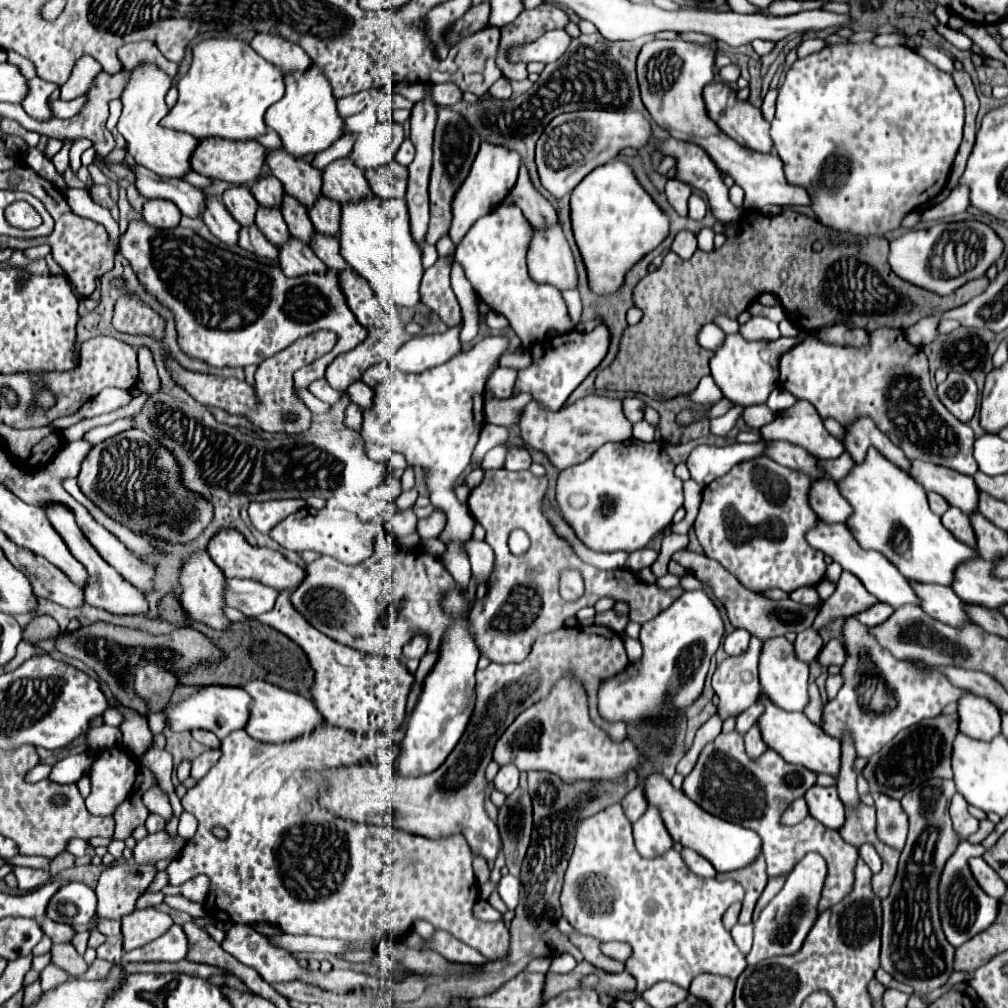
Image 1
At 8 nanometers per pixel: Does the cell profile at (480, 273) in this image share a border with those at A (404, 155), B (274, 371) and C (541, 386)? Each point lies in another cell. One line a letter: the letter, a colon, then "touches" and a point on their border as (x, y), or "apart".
A: apart
B: apart
C: touches (538, 341)

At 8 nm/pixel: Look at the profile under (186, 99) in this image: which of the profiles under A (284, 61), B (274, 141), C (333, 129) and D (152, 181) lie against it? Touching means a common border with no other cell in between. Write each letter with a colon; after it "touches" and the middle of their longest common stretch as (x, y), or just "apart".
A: touches (267, 60)
B: touches (262, 134)
C: touches (273, 103)
D: apart

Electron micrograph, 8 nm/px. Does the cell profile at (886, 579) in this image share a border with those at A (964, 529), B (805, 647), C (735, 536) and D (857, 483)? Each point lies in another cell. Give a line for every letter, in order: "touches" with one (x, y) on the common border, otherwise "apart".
A: apart
B: apart
C: touches (809, 543)
D: touches (879, 552)

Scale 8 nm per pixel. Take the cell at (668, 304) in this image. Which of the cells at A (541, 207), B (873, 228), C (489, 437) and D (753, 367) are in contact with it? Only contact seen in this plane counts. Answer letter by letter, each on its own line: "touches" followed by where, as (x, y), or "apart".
A: apart
B: touches (846, 236)
C: apart
D: touches (708, 363)

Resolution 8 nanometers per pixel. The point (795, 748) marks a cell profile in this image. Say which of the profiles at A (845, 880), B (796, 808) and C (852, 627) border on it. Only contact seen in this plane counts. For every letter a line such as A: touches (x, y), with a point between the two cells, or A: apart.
A: touches (793, 763)
B: apart
C: touches (830, 734)

